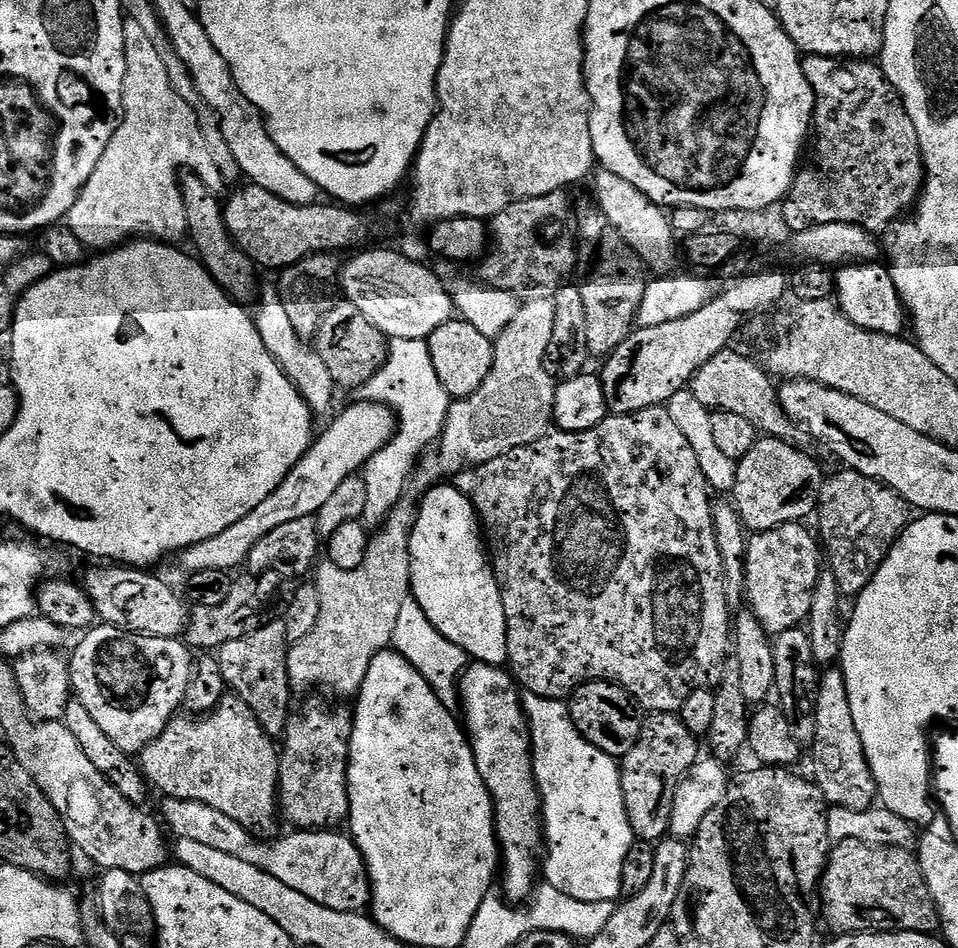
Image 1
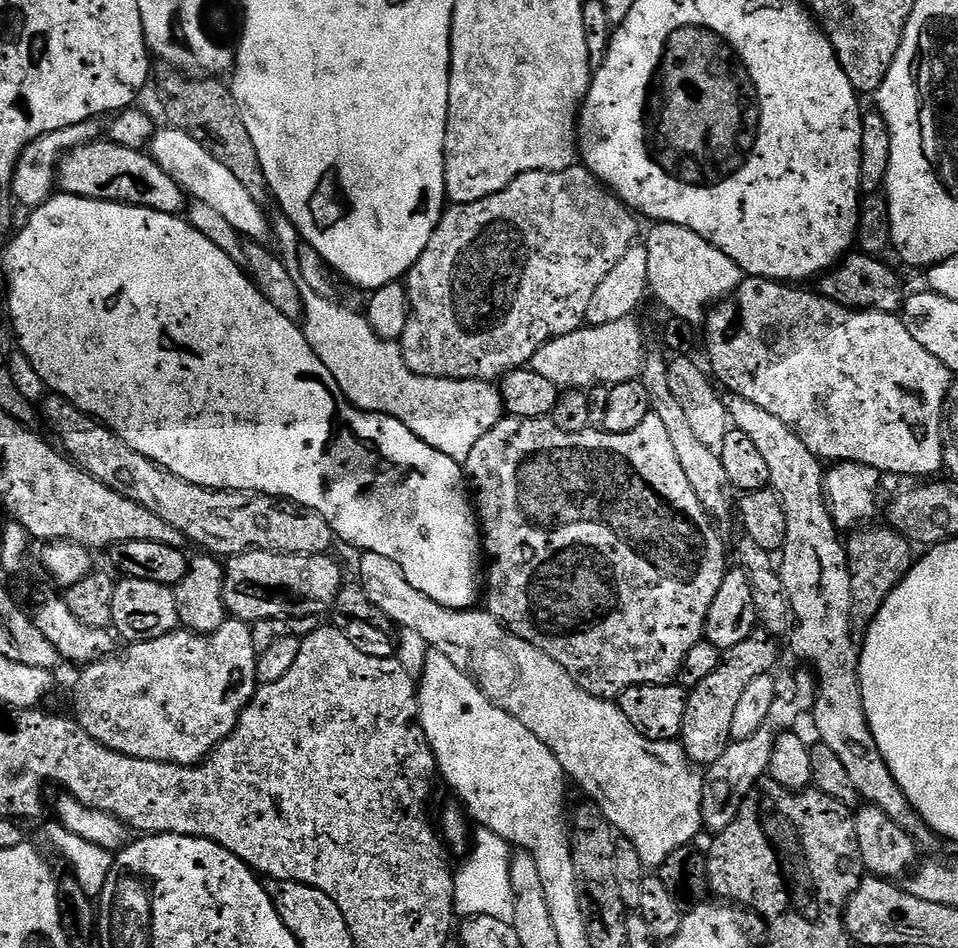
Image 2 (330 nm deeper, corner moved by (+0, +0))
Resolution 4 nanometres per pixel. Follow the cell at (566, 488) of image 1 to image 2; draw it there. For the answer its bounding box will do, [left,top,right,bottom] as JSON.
[462,414,726,701]

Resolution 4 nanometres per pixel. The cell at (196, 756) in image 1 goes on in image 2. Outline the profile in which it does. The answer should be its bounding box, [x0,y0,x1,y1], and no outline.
[71,618,258,766]

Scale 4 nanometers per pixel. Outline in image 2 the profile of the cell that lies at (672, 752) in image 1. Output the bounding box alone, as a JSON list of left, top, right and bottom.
[679,631,782,766]

